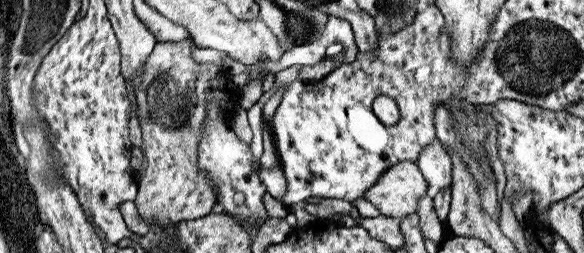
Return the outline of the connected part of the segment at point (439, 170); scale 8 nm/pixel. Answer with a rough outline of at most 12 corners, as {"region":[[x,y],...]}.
{"region":[[435,139],[415,161],[433,199],[451,185],[453,161]]}

